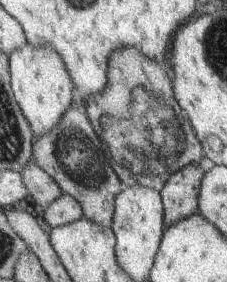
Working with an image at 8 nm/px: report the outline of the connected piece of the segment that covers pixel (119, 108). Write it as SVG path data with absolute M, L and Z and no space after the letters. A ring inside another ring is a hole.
M122 47L115 50L110 58L108 69L108 82L103 91L90 95L85 100L85 111L87 117L91 120L91 123L96 127L96 132L105 143L104 149L108 151L104 152L104 156L108 158L108 162L112 161L112 166L115 168L116 174L119 175L125 186L144 185L148 188L161 191L171 180L173 174L178 174L179 170L184 167L192 166L192 163L199 163L199 160L204 156L203 142L200 142L196 129L194 128L192 121L188 116L188 111L184 110L184 107L180 106L180 101L176 98L176 91L174 90L172 78L168 78L168 74L164 71L164 65L154 61L150 57L147 57L141 50L136 47Z

